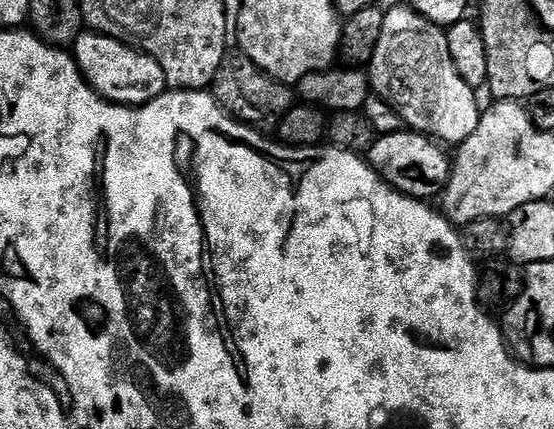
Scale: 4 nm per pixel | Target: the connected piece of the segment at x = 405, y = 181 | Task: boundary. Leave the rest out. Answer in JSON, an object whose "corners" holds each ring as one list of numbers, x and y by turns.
{"corners":[[405,129,377,137,366,153,366,162,395,191,411,199,432,201,435,195,437,198,443,192,452,175,452,159,444,151,447,150,436,140,421,135,419,131]]}

